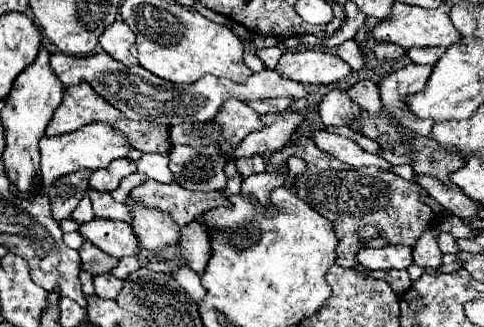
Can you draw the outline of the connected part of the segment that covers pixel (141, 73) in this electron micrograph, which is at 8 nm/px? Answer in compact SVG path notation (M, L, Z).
M51 53L49 57L51 71L57 75L57 79L63 85L77 85L81 81L87 81L101 97L105 97L113 107L123 111L133 121L157 121L161 125L177 125L177 123L189 123L189 121L203 121L209 123L213 115L217 115L221 103L229 97L235 97L239 101L251 101L251 99L269 99L269 97L293 97L303 99L307 95L303 83L295 83L289 79L281 79L275 71L259 71L253 73L245 85L233 83L229 79L221 79L215 75L203 75L193 85L177 85L169 83L161 77L155 77L147 69L135 65L125 67L111 59L107 53L97 53L89 57L73 57L65 53Z

